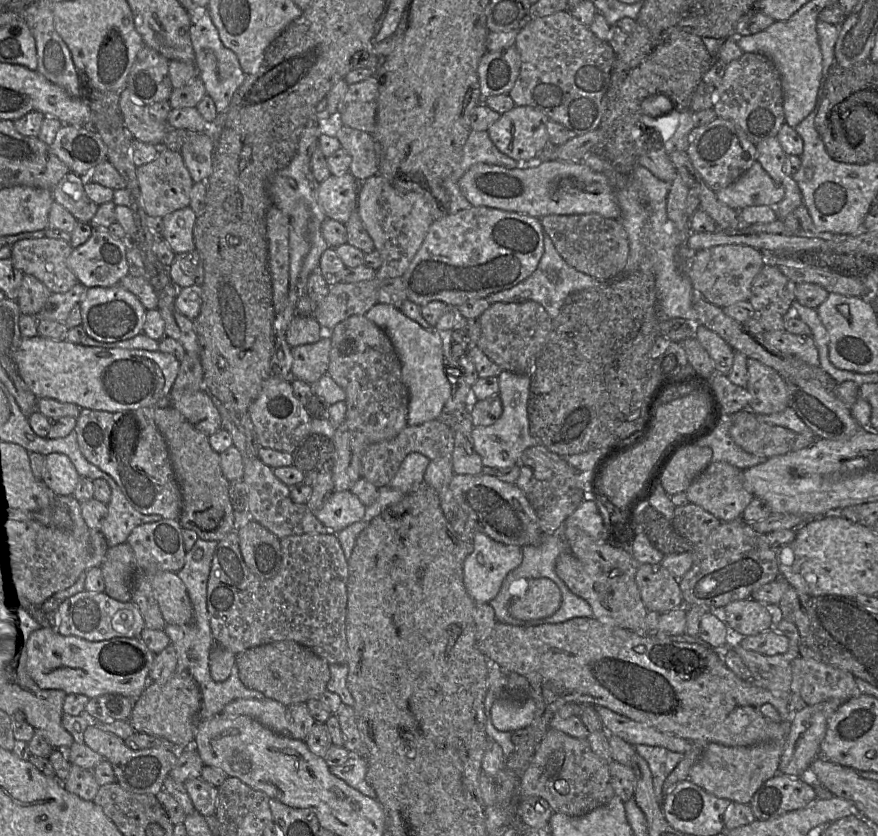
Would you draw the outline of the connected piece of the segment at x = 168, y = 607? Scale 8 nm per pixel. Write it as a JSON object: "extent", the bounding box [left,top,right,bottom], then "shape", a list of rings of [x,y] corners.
{"extent":[151,572,193,625],"shape":[[[176,572],[151,575],[154,597],[166,624],[186,625],[193,620],[193,607],[183,581]]]}

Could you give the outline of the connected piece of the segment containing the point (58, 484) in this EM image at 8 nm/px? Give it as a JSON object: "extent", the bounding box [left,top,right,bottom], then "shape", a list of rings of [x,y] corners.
{"extent":[41,453,81,495],"shape":[[[50,453],[45,456],[41,480],[56,495],[71,495],[81,477],[68,456]]]}

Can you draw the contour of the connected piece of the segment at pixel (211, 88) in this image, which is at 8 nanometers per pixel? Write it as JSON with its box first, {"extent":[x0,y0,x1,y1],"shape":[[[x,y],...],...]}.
{"extent":[190,7,246,113],"shape":[[[207,7],[199,12],[190,13],[190,17],[190,38],[195,53],[197,76],[203,81],[206,94],[213,99],[217,112],[225,113],[233,93],[245,80],[246,75],[236,54],[220,40],[219,32],[211,20]]]}

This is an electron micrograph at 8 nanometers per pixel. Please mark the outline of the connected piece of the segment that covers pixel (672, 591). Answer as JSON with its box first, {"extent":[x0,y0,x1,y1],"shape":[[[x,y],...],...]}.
{"extent":[635,564,686,614],"shape":[[[640,564],[635,581],[648,611],[663,614],[686,607],[679,580],[662,564]]]}

